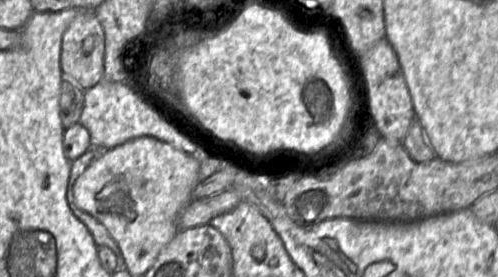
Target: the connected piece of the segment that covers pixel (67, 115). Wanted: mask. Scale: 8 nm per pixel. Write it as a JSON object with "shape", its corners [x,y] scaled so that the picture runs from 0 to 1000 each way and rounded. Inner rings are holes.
{"shape":[[[129,274],[122,303],[118,394],[120,430],[131,466],[159,440],[169,386],[169,329],[139,274]]]}

